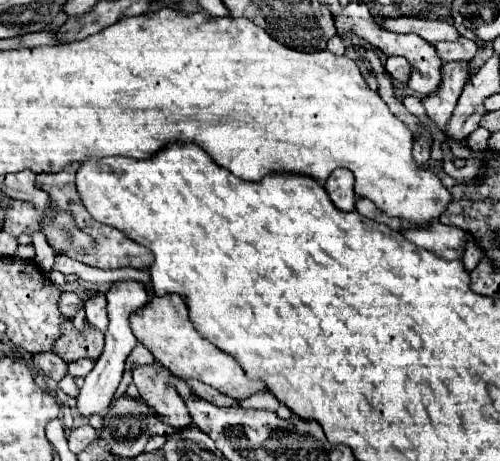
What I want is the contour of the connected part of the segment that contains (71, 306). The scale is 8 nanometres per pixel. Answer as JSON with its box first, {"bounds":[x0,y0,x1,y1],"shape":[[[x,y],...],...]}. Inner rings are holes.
{"bounds":[58,292,82,318],"shape":[[[62,292],[60,294],[60,300],[58,300],[58,304],[60,304],[60,312],[64,312],[64,316],[68,316],[68,318],[72,318],[74,314],[76,314],[76,306],[78,306],[78,302],[82,302],[74,292]]]}

